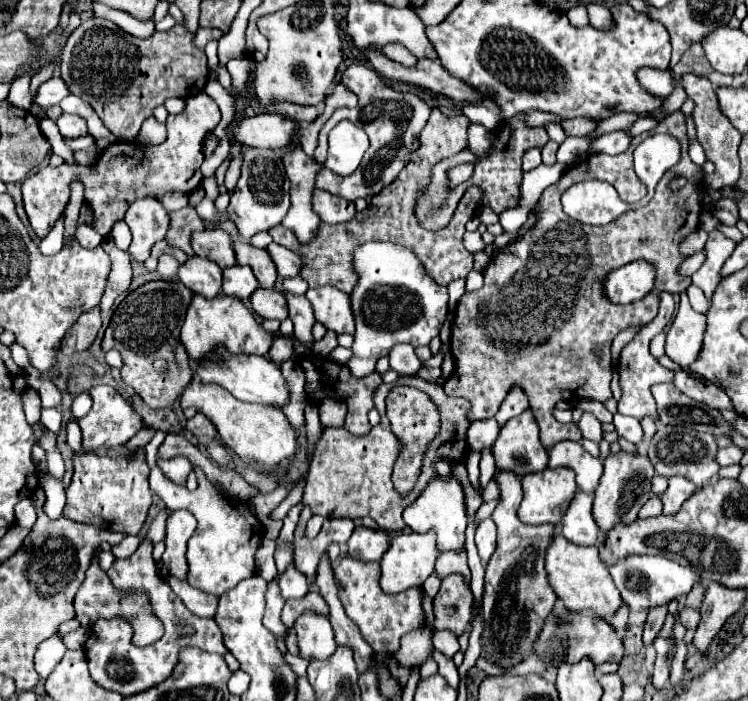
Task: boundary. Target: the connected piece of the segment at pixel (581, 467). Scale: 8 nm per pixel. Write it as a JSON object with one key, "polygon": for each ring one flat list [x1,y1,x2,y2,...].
{"polygon":[[562,440,554,446,546,448,548,452,548,468,570,468,576,472,576,484,582,492,592,494,596,488,596,482,602,474,602,462,600,458,590,456,580,442,574,440]]}

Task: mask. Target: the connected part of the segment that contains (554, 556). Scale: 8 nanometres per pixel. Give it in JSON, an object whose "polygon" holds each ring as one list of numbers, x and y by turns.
{"polygon":[[558,534,548,546,546,570,554,592,570,612,594,612,594,616,608,620,620,606,624,606,624,600,620,598,606,564,600,560,596,546,576,546]]}

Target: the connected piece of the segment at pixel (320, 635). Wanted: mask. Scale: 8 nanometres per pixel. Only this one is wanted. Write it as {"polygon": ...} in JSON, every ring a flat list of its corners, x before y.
{"polygon":[[302,614,296,620,294,626,296,634,298,634,298,650,300,650,300,658,304,660,328,660,334,650,336,650,336,642,334,642,334,634,332,634,332,626,330,620,324,616,314,616,314,614]]}

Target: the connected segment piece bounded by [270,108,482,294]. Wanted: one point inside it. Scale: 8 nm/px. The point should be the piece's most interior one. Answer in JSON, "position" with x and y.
{"position":[389,216]}

